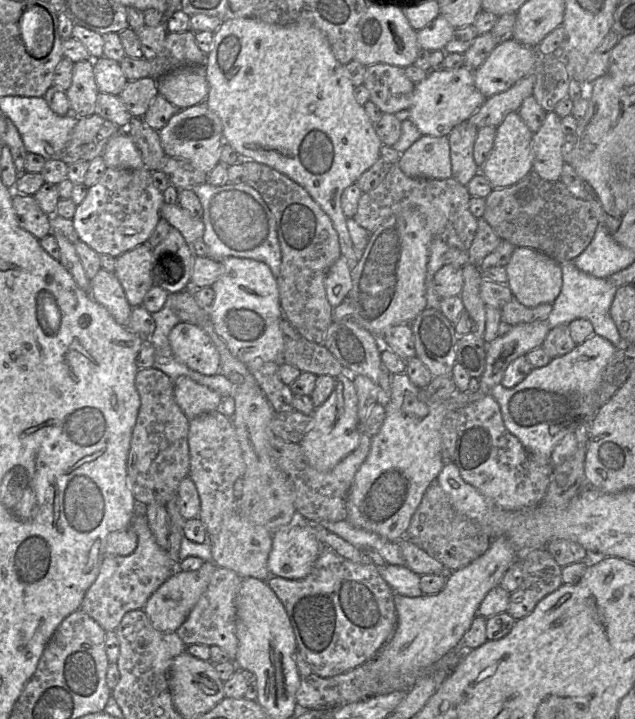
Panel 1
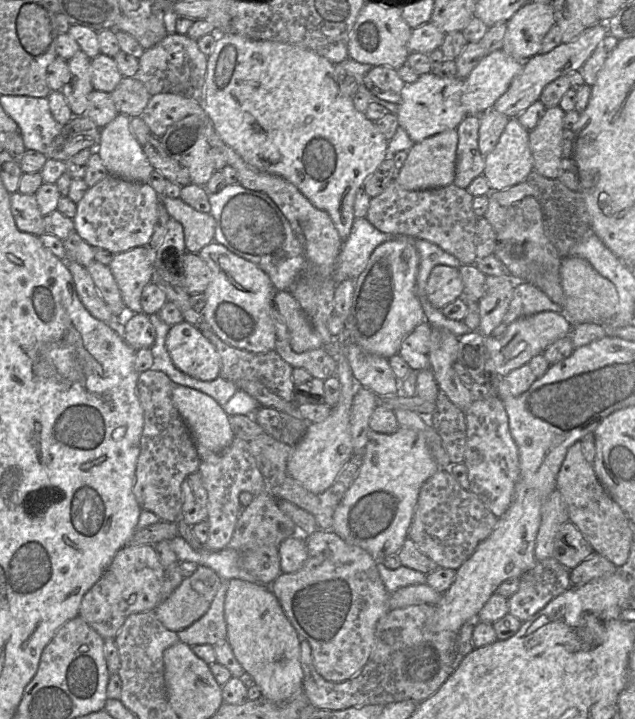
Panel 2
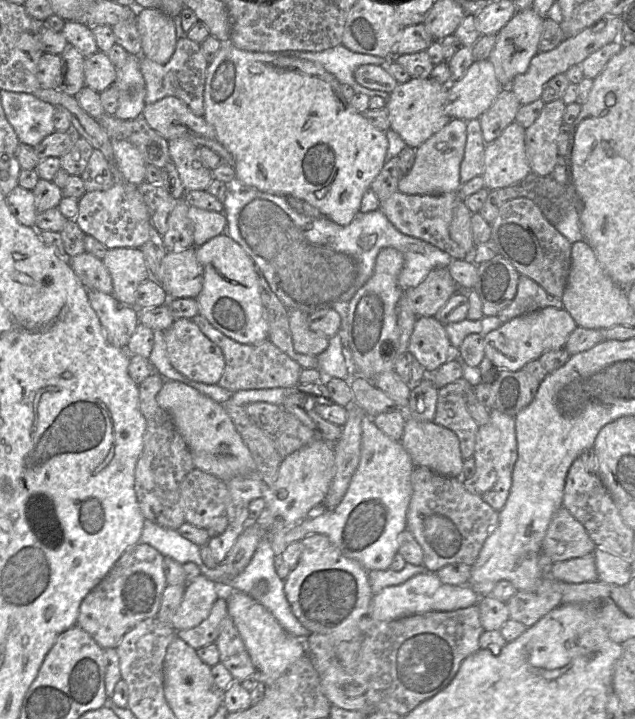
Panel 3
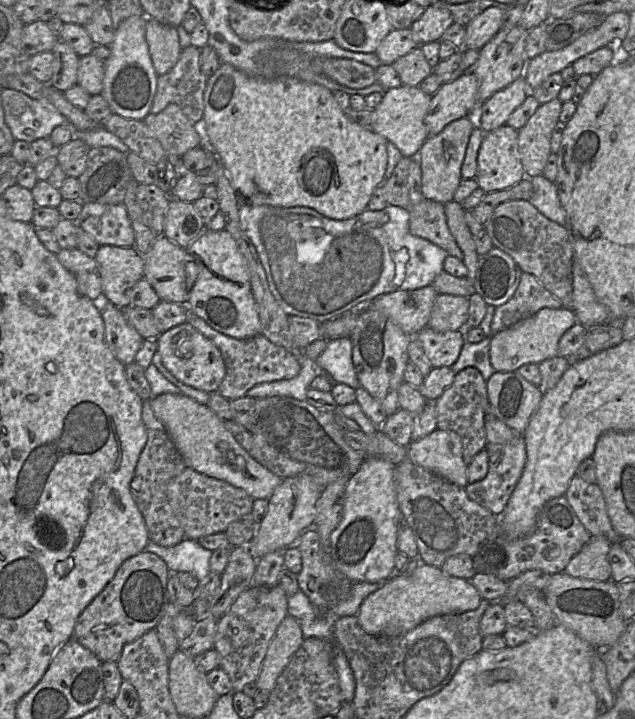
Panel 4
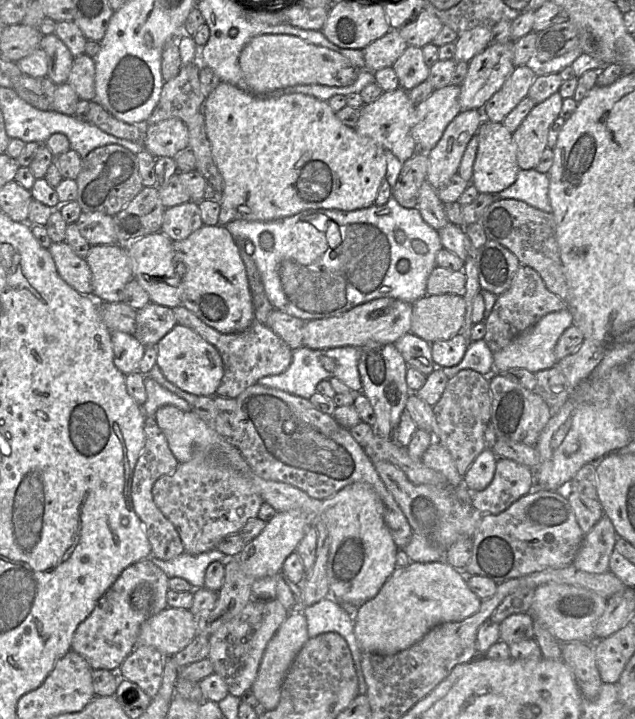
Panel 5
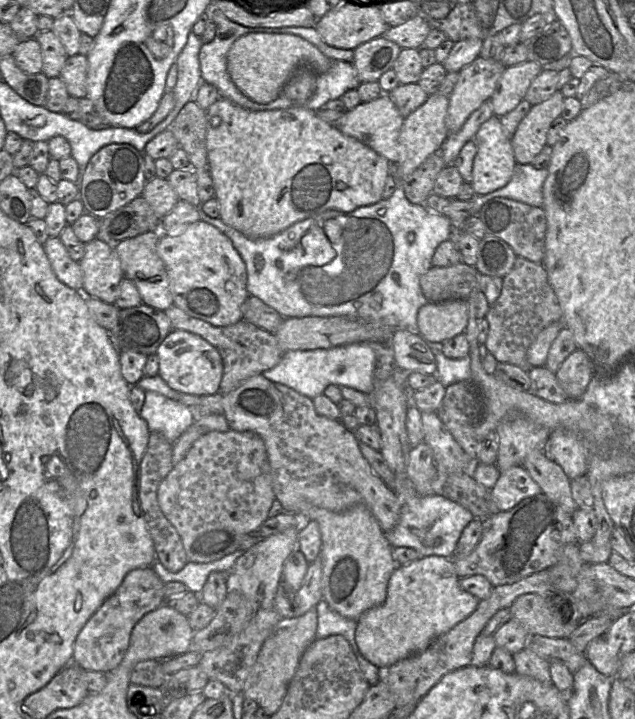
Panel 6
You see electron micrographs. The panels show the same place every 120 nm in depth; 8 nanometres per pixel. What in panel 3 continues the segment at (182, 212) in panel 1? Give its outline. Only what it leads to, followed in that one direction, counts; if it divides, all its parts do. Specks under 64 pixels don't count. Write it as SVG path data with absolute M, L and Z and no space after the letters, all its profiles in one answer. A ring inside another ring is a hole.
M189 206L188 217L193 223L193 247L203 245L209 239L226 232L226 217L222 212L203 210Z

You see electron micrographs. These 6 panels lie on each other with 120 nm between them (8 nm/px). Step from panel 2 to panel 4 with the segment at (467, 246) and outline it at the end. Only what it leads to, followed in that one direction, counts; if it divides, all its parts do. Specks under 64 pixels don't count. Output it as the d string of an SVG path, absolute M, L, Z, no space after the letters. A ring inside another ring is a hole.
M423 199L410 205L408 212L409 231L412 235L432 242L450 256L463 259L463 253L448 229L443 203Z

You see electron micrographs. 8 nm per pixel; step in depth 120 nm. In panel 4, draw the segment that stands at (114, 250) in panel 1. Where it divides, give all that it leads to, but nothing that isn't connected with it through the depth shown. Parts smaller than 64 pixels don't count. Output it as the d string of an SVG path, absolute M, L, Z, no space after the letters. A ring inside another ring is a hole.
M85 203L77 224L99 245L132 247L135 234L123 203L116 205Z

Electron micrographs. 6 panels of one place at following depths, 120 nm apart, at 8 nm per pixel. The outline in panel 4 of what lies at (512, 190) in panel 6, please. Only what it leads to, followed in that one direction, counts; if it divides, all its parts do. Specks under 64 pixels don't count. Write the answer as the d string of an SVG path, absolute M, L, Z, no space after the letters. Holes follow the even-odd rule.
M542 174L530 180L534 192L528 201L551 221L566 226L567 213L560 202L556 184Z

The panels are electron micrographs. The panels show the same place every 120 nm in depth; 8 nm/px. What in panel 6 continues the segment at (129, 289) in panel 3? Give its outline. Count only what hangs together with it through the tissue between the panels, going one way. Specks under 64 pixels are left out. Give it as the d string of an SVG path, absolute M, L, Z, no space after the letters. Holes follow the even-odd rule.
M95 238L85 245L85 255L79 264L83 272L82 294L114 304L124 279L114 245Z

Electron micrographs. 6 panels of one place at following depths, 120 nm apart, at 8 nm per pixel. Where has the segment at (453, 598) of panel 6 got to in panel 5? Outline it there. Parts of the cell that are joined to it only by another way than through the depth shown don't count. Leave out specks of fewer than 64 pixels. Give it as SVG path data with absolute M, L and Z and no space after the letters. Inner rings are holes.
M446 561L396 567L378 594L355 610L354 634L360 649L393 655L419 642L433 627L475 614L481 600L469 589L466 577Z

